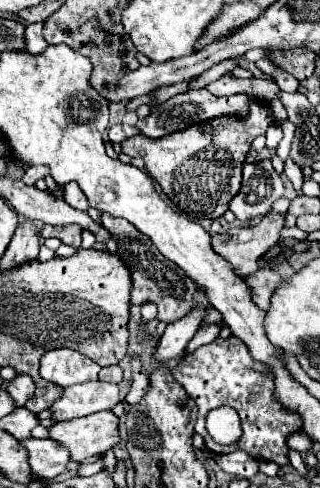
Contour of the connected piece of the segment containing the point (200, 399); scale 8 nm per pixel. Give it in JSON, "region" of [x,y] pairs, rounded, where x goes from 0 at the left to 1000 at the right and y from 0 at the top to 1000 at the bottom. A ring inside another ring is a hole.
{"region":[[[678,691],[666,703],[622,711],[616,719],[566,732],[566,740],[541,752],[541,773],[572,789],[572,797],[591,805],[591,814],[622,834],[622,855],[609,867],[609,883],[641,900],[641,912],[684,932],[709,932],[716,916],[684,912],[659,900],[659,891],[641,879],[644,855],[659,838],[678,838],[691,830],[716,830],[747,846],[759,891],[728,912],[734,920],[753,920],[803,945],[859,945],[872,953],[903,953],[897,941],[897,891],[928,887],[941,879],[941,850],[916,850],[916,842],[891,842],[866,818],[853,818],[853,764],[822,744],[803,744],[784,727],[766,703],[741,691],[691,695]]]}

